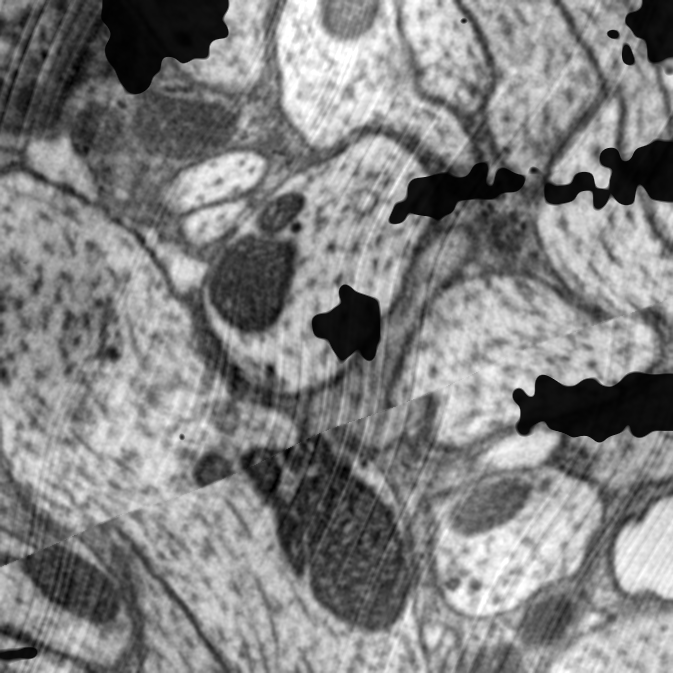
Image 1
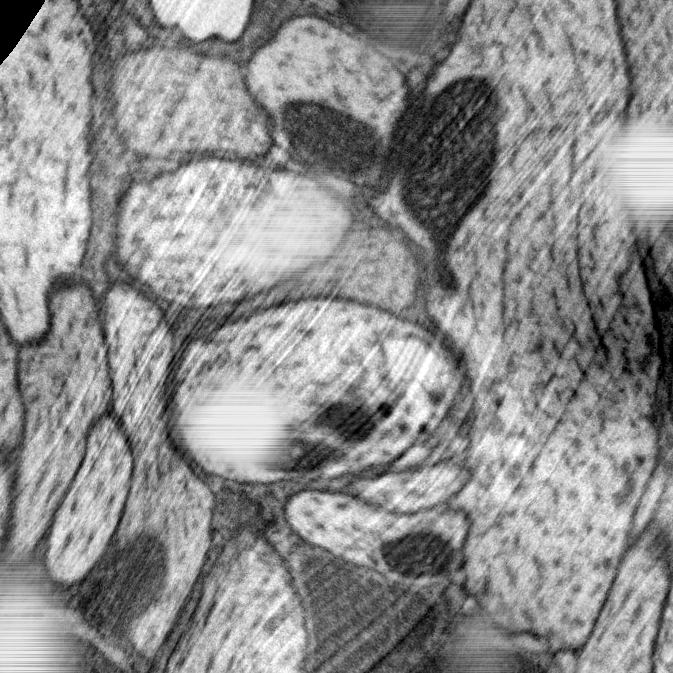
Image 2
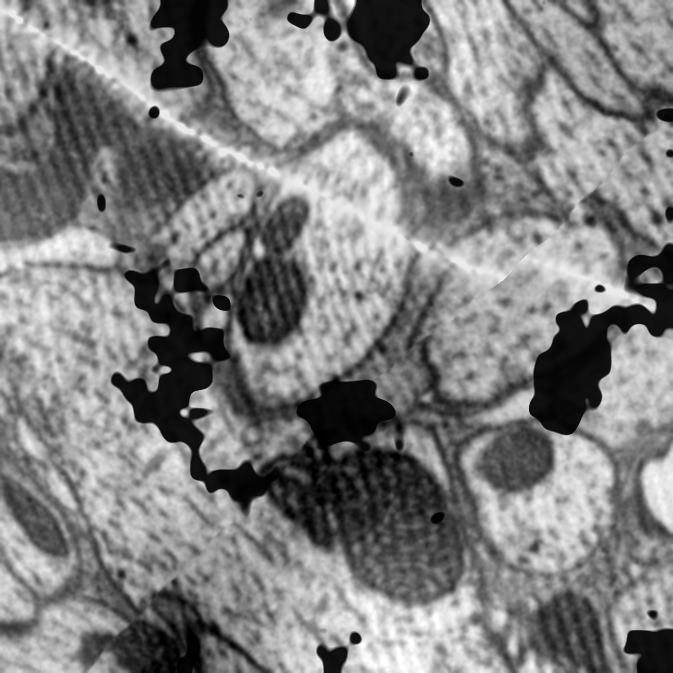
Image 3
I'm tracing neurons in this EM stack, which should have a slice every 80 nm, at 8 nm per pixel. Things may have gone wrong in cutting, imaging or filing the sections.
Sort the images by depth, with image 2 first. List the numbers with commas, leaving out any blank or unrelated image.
2, 3, 1

